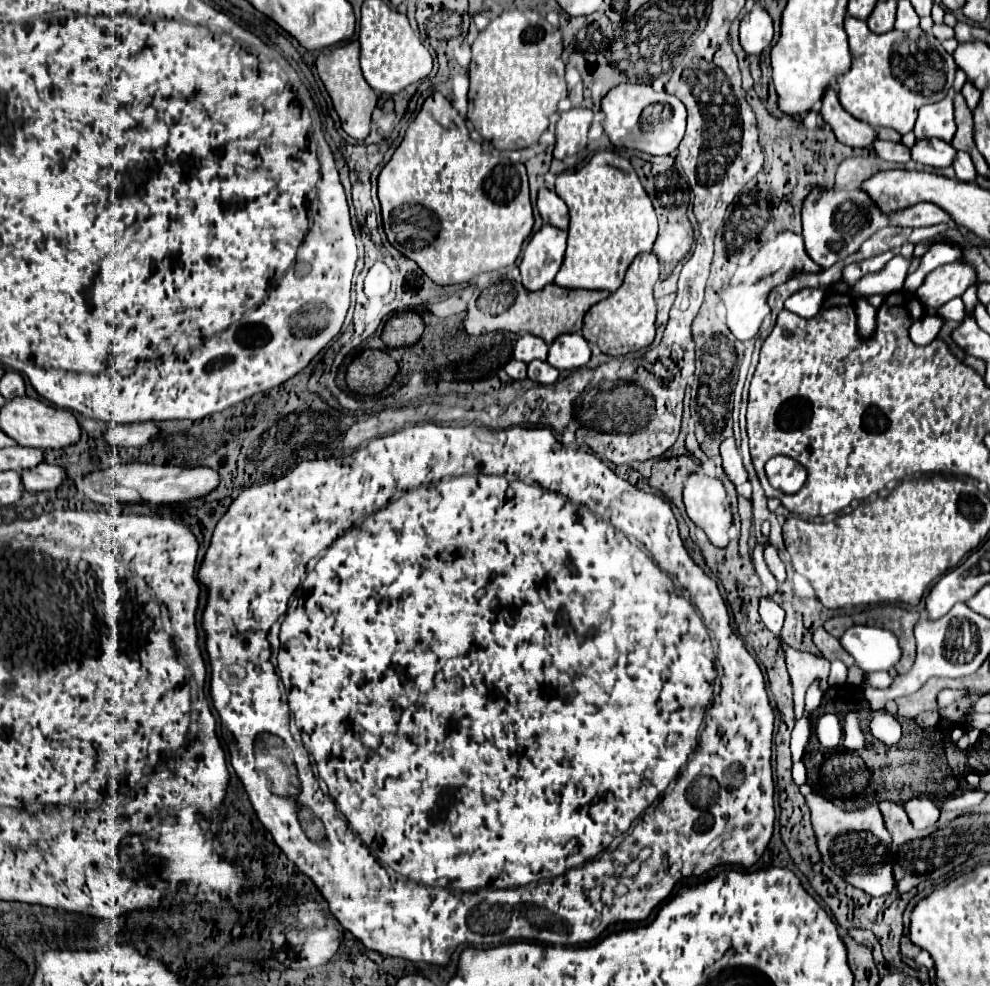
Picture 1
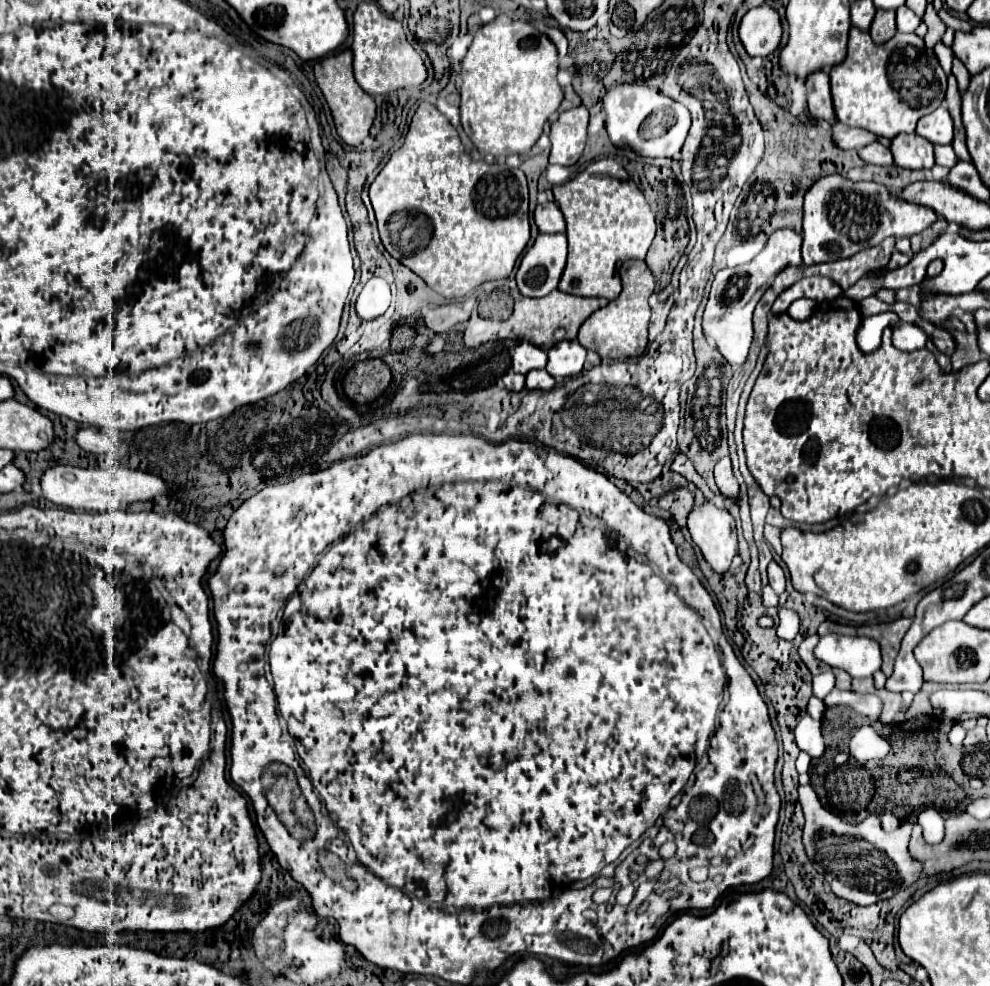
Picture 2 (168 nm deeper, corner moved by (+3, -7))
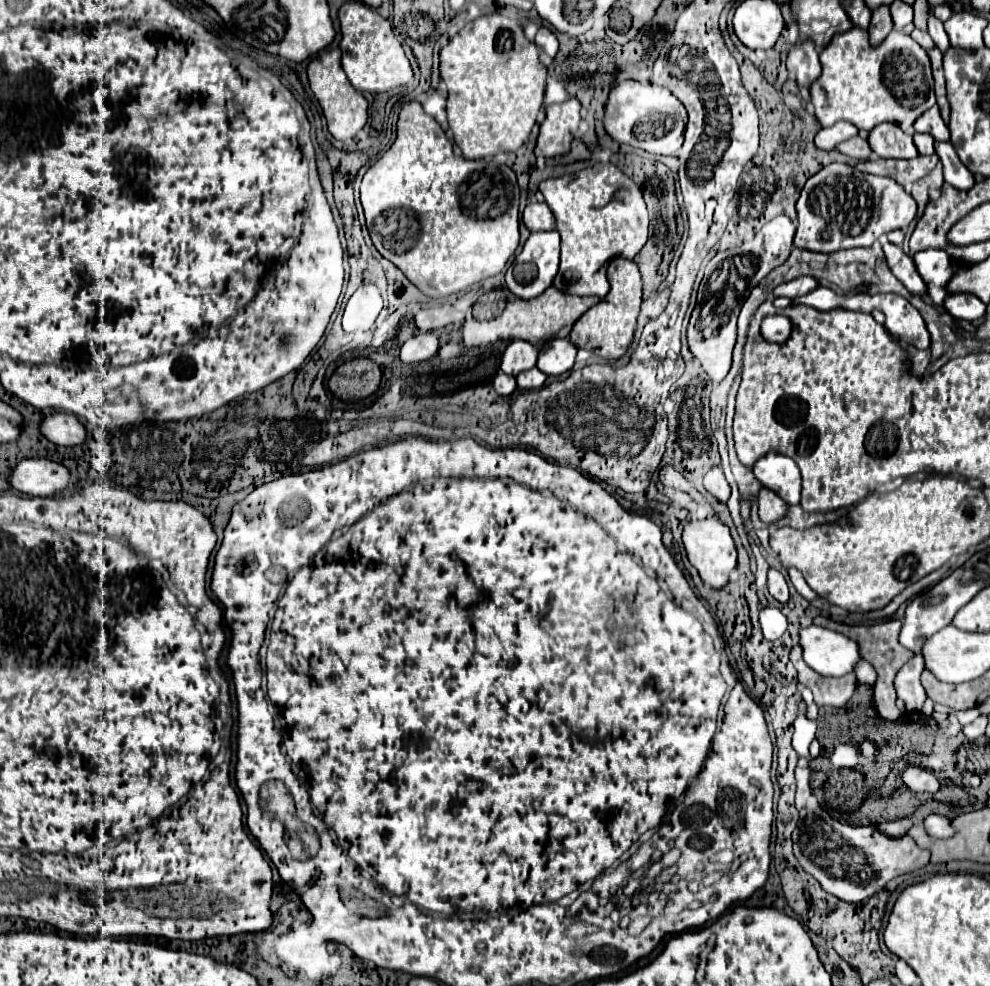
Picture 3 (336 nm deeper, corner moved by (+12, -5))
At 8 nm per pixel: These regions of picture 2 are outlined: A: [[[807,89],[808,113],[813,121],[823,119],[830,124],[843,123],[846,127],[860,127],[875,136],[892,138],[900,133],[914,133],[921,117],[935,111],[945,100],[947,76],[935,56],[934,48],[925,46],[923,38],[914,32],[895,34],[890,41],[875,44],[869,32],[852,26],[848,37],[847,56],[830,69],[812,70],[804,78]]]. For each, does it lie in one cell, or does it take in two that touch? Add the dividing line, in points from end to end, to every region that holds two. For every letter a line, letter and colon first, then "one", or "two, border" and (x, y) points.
A: two, border (829, 69), (831, 104), (836, 120)

